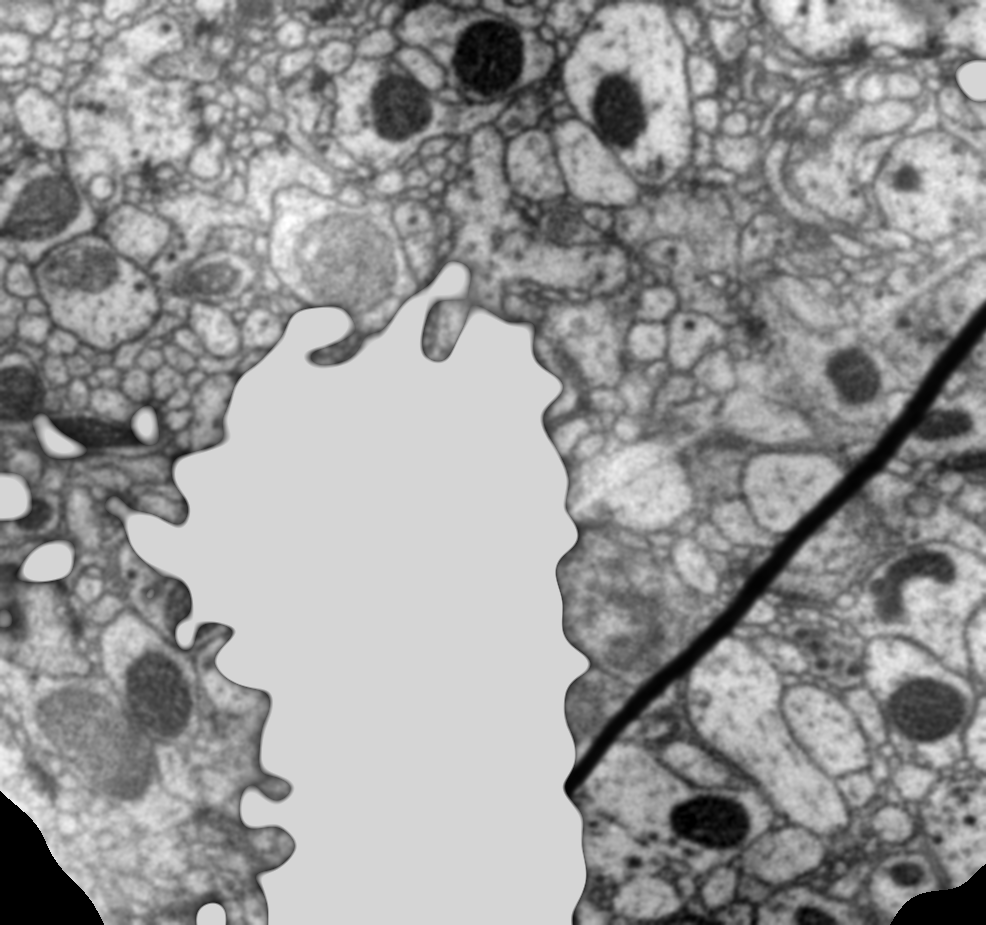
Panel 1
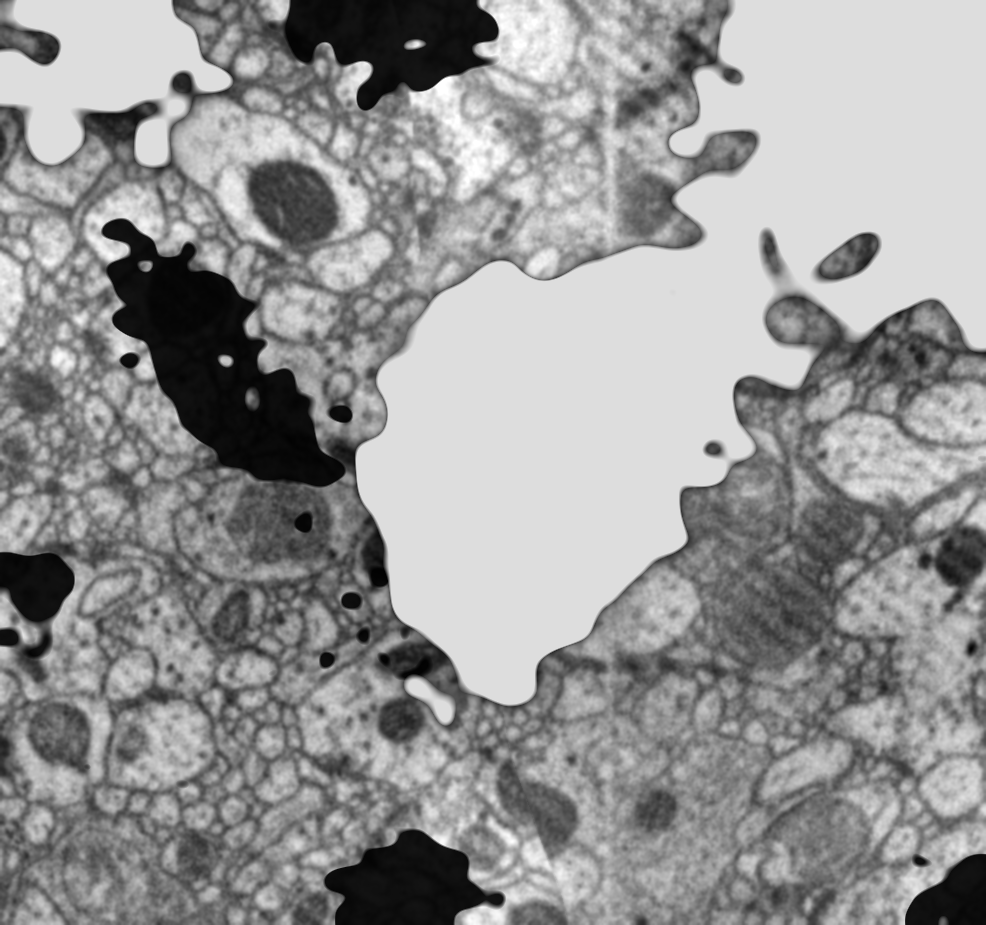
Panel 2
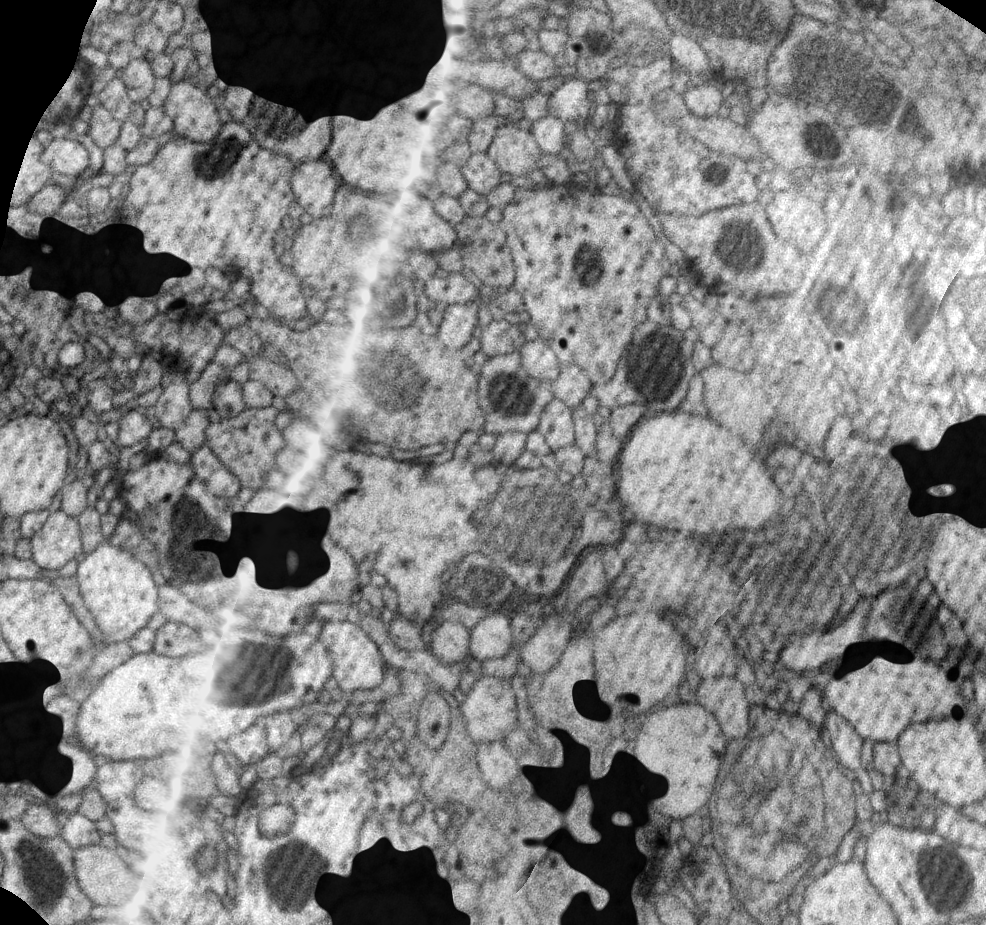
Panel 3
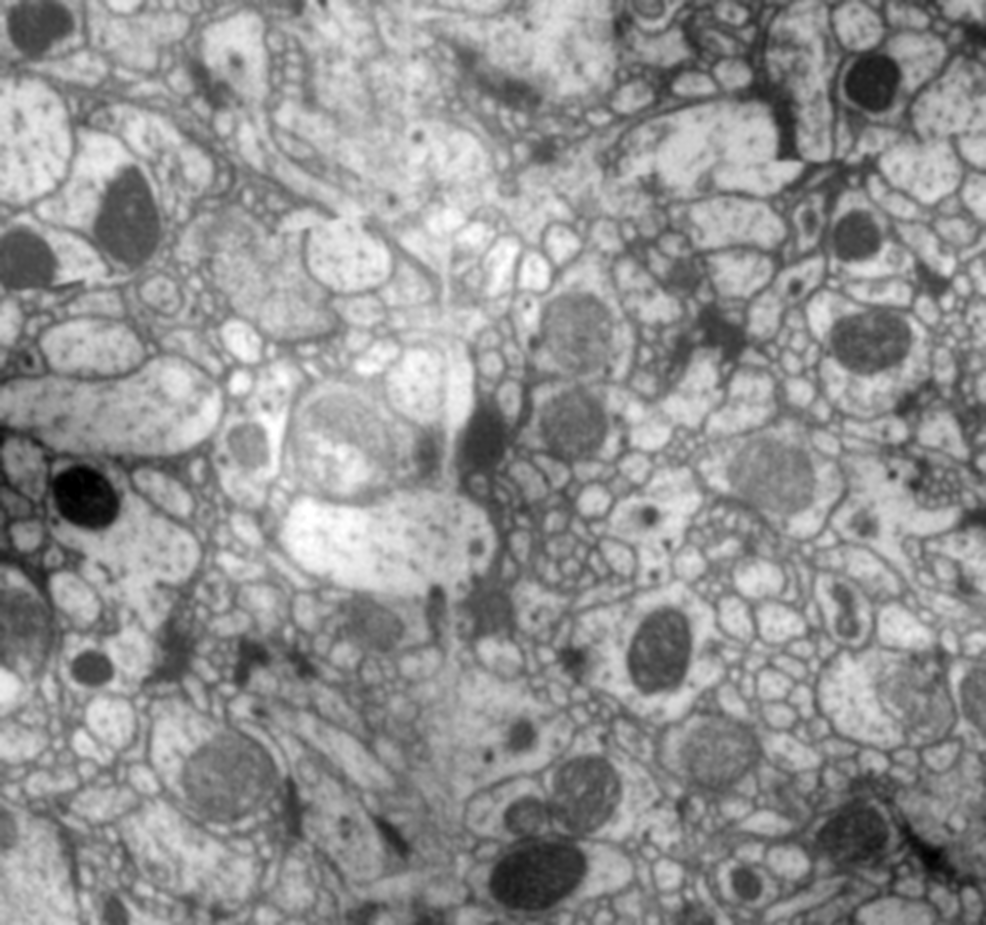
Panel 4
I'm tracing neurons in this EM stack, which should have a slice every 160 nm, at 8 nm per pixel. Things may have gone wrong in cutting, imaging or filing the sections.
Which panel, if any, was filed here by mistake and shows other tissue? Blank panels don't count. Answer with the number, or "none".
none

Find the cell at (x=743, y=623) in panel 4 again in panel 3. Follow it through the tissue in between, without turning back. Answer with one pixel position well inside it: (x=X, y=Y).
(x=456, y=325)

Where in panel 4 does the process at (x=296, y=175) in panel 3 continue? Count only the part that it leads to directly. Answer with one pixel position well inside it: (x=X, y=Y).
(x=897, y=627)

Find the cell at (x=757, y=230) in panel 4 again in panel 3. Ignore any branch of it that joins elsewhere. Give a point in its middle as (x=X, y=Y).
(x=356, y=664)

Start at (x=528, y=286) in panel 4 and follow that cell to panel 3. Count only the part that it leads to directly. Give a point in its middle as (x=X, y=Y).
(x=490, y=637)

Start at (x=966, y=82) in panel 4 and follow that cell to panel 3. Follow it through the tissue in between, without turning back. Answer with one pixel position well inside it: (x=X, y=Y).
(x=41, y=632)

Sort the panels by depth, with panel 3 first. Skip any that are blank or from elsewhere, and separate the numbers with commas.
3, 2, 1, 4

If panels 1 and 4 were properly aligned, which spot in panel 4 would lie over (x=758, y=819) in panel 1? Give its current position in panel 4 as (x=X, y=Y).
(x=63, y=456)

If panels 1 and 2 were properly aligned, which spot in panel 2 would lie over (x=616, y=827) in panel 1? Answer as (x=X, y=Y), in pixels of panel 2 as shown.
(x=926, y=635)

